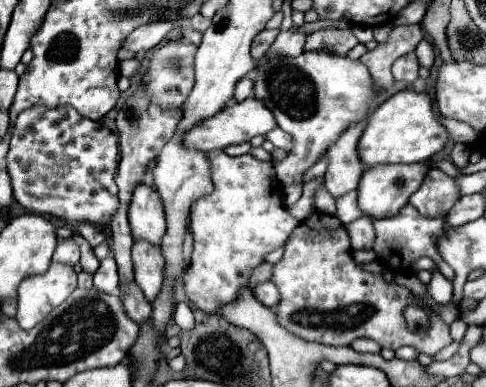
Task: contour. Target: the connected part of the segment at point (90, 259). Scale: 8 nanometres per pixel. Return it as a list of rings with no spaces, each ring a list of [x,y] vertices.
[[[74,235],[74,239],[78,241],[80,251],[82,251],[82,257],[80,257],[82,271],[86,271],[86,273],[94,273],[94,271],[96,271],[96,267],[98,267],[98,259],[96,259],[96,255],[94,255],[94,251],[92,251],[90,243],[88,243],[84,237],[80,237],[80,235]]]

